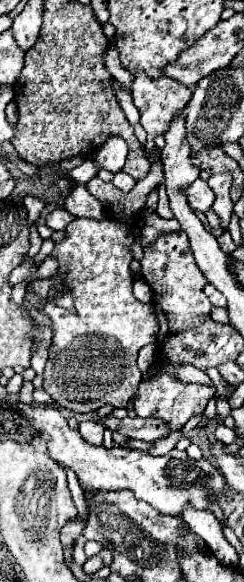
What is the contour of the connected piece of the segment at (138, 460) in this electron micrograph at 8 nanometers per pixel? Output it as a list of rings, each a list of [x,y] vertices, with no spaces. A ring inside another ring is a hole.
[[[29,407],[25,409],[25,413],[19,409],[17,413],[21,413],[31,425],[33,429],[37,431],[45,431],[49,433],[49,455],[51,459],[55,459],[59,465],[67,465],[75,471],[81,487],[85,489],[95,489],[95,491],[121,491],[121,489],[129,489],[135,493],[137,499],[141,501],[147,501],[151,507],[155,507],[161,515],[171,515],[171,517],[181,517],[183,511],[187,507],[193,507],[193,509],[201,509],[201,511],[209,511],[209,503],[211,503],[211,495],[215,495],[215,503],[217,505],[223,505],[227,501],[227,483],[221,475],[221,471],[209,461],[209,459],[191,459],[185,451],[179,451],[179,449],[173,449],[169,451],[167,455],[161,455],[161,457],[153,457],[149,455],[147,451],[133,451],[133,449],[121,449],[121,447],[113,447],[113,449],[107,449],[107,447],[97,447],[97,445],[91,445],[87,443],[79,431],[73,431],[69,425],[67,425],[67,419],[59,413],[59,409],[55,407]]]

